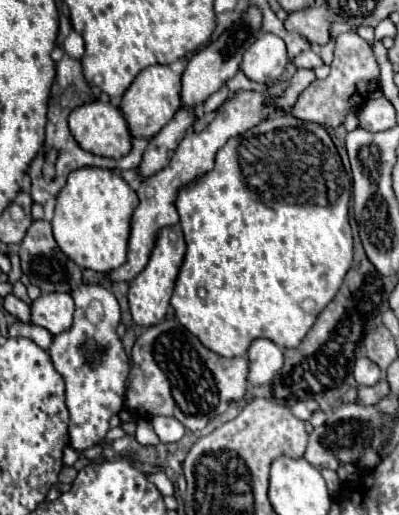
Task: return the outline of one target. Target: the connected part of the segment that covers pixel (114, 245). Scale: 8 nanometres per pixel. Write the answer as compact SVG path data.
M79 168L71 172L67 184L57 196L53 216L53 236L63 254L79 268L95 272L109 272L125 264L131 214L137 208L139 198L135 190L113 170L103 168Z

